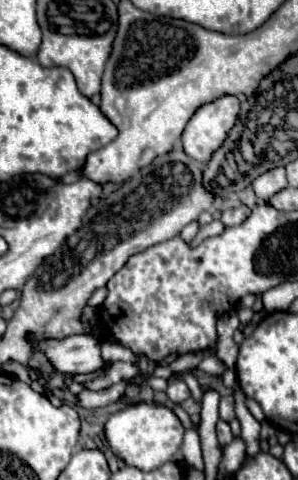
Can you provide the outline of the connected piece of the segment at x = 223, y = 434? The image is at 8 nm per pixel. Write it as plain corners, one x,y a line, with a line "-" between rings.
219,419
217,421
217,439
219,439
219,443
225,447
225,445
229,445
231,441
233,441
233,433
231,433
231,427
229,427
229,423
225,423
223,419

